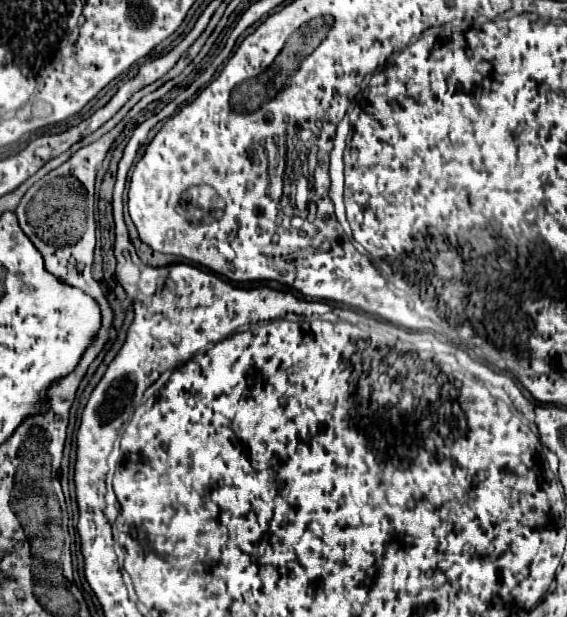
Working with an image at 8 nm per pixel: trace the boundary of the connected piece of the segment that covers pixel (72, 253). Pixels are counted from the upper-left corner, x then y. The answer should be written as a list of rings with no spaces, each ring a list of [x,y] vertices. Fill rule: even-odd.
[[[116,125],[96,143],[78,149],[64,165],[50,171],[46,177],[36,181],[28,193],[22,197],[20,205],[16,207],[16,217],[20,221],[22,231],[28,239],[36,245],[36,249],[46,259],[46,269],[60,277],[62,281],[80,287],[88,295],[92,295],[102,313],[110,315],[112,307],[102,291],[100,283],[92,277],[92,261],[94,261],[94,245],[96,245],[96,217],[94,217],[94,179],[98,165],[104,161],[106,153],[110,151],[114,139],[122,133],[122,125]],[[82,265],[82,271],[76,267]]]

